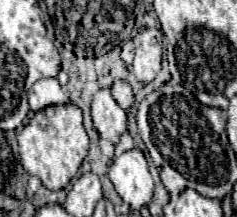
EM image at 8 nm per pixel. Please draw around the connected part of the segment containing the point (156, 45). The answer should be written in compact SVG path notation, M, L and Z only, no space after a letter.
M142 29L134 37L136 55L132 69L142 83L148 83L160 71L162 61L162 33L158 29Z

